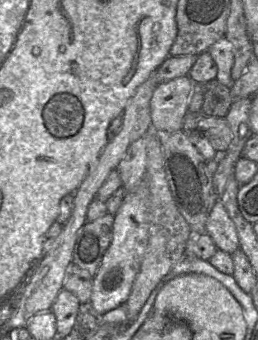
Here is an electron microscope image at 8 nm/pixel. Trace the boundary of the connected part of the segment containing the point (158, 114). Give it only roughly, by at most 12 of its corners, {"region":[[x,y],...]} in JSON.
{"region":[[182,76],[157,85],[152,131],[182,130],[194,83]]}

